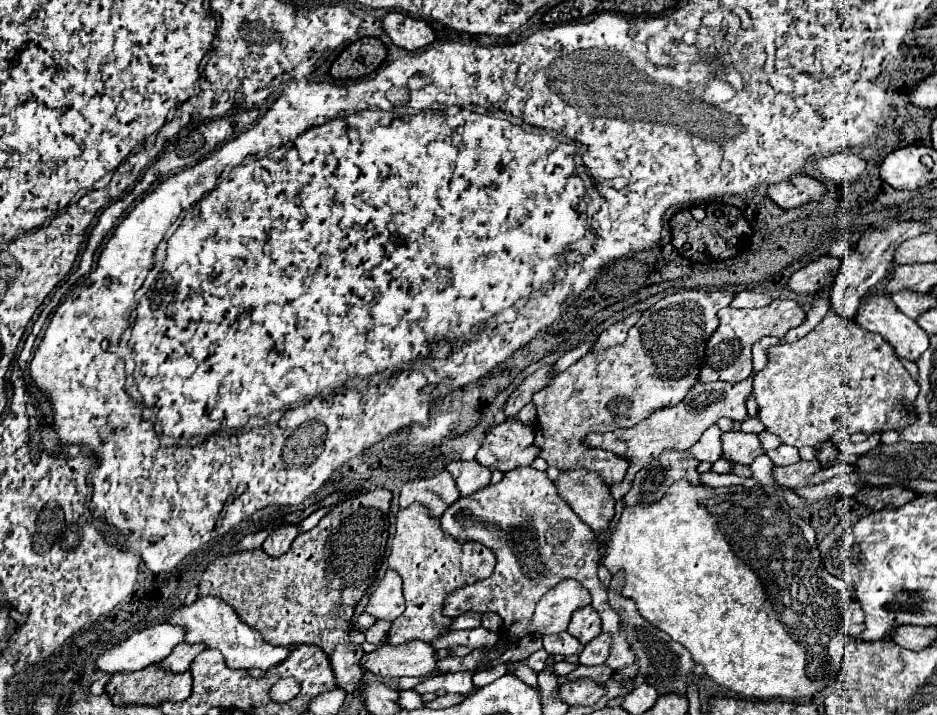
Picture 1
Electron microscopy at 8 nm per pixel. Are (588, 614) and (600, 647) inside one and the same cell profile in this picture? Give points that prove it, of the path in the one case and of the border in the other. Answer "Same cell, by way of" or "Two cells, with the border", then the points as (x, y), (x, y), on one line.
Two cells, with the border (584, 645), (590, 643), (592, 639), (595, 639), (602, 632)

